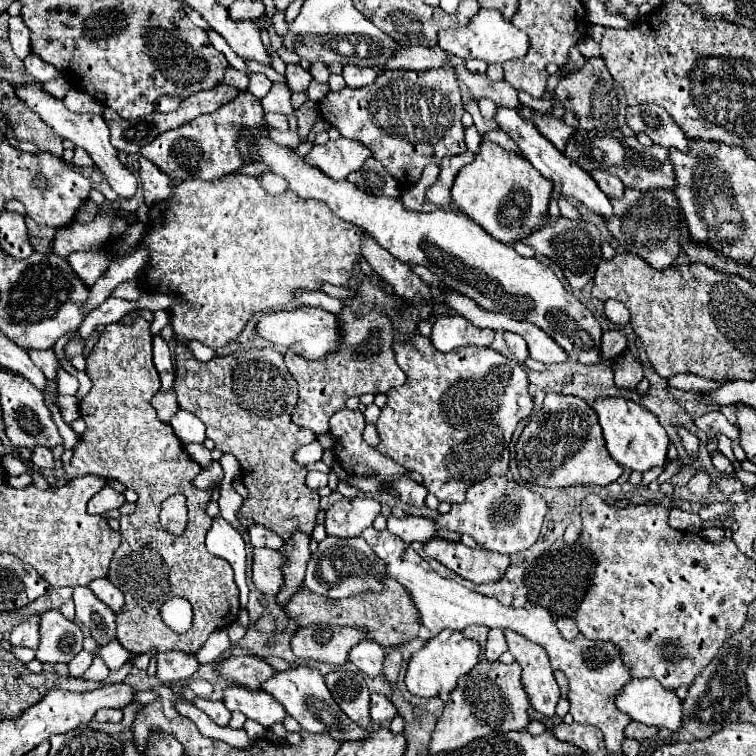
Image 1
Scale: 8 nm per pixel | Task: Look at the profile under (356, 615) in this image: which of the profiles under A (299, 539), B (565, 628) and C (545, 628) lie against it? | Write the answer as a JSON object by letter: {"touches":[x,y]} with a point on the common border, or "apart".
{"A":{"touches":[292,595]},"B":"apart","C":{"touches":[409,596]}}

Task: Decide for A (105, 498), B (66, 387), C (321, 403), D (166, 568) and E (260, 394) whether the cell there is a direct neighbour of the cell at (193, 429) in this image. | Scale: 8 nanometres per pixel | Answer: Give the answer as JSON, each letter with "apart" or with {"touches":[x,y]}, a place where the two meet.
{"A":"apart","B":"apart","C":"apart","D":{"touches":[175,433]},"E":{"touches":[196,417]}}

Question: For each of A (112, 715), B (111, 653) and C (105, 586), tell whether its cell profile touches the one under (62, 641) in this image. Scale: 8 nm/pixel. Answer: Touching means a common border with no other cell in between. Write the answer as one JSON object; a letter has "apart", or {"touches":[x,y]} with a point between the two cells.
{"A":"apart","B":"apart","C":"apart"}

